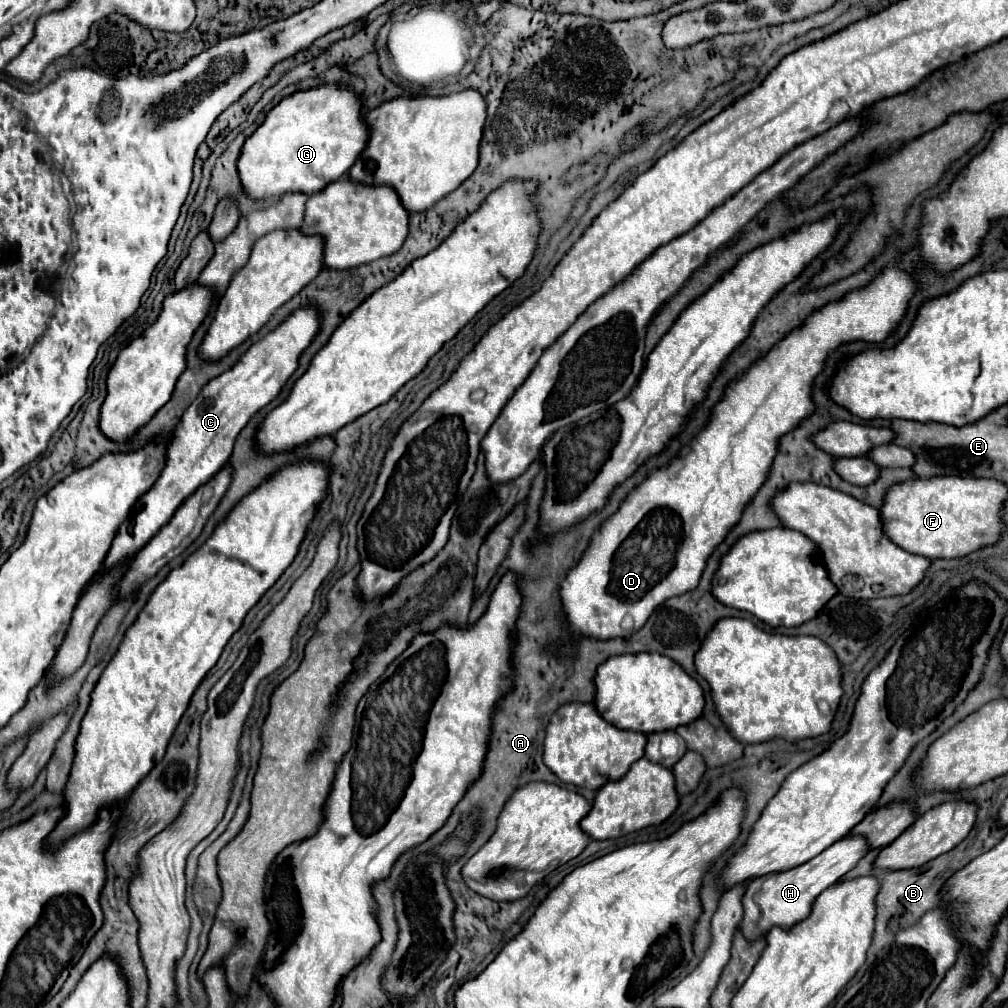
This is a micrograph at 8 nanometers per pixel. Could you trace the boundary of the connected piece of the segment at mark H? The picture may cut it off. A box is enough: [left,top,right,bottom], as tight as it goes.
[741,834,871,940]

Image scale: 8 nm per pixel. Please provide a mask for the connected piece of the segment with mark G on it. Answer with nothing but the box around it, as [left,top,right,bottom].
[237,86,367,200]

